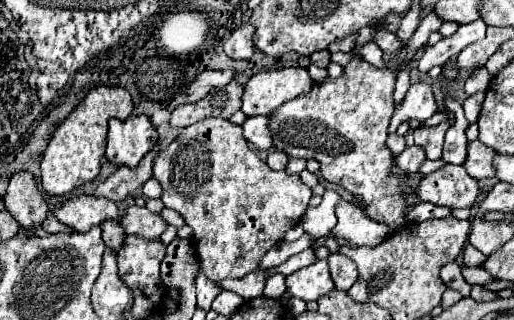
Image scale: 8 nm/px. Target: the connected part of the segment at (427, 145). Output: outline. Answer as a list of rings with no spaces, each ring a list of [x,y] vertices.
[[[444,121],[436,127],[416,127],[414,129],[414,141],[416,145],[422,145],[426,149],[428,159],[440,159],[442,157],[442,145],[444,145],[444,133],[448,131],[450,121]]]

